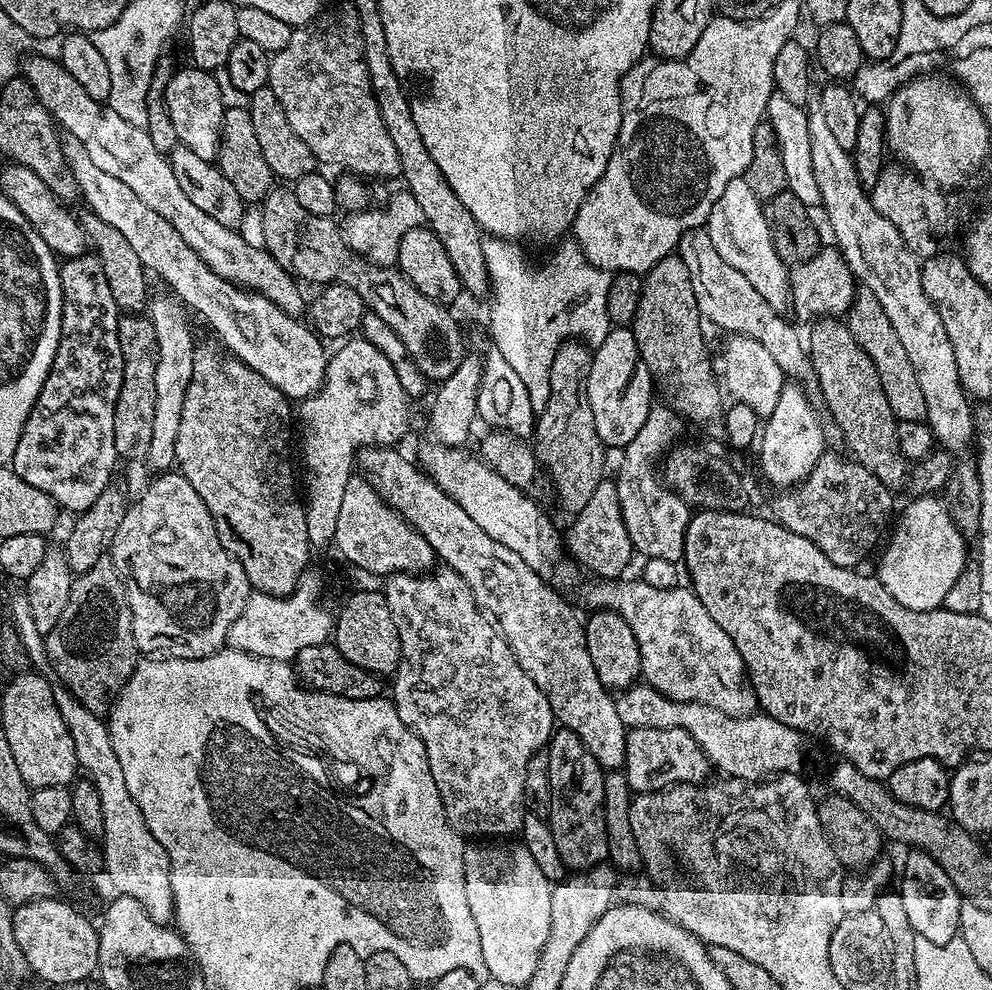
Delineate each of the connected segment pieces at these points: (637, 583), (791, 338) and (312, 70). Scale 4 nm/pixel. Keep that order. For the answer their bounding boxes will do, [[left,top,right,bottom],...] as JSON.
[[584,579,757,716],[678,228,816,388],[266,7,400,178]]

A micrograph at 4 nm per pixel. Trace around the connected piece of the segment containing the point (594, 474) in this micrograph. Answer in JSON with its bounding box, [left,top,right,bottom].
[534,342,606,514]

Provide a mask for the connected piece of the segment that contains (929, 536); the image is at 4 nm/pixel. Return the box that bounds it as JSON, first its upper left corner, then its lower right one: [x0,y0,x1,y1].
[878,495,968,612]

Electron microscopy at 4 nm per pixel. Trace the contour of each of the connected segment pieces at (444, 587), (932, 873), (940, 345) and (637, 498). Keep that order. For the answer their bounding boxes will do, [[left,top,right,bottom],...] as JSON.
[[382,566,554,838],[899,850,962,944],[807,107,974,454],[622,403,693,562]]

